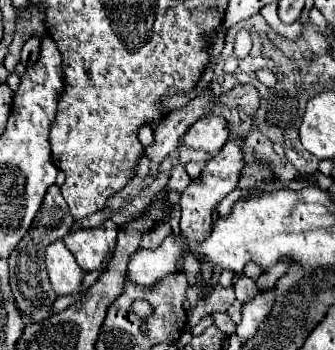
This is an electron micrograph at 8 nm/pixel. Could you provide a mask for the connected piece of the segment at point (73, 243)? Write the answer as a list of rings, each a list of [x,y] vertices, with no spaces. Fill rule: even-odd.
[[[107,220],[99,228],[73,230],[63,238],[63,242],[85,272],[103,270],[113,256],[117,230],[117,224]]]

